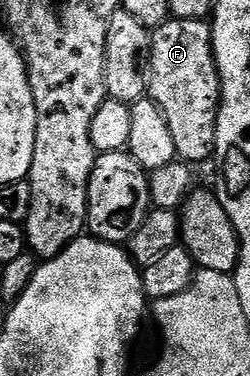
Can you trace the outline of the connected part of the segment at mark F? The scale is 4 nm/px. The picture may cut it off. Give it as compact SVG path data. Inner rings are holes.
M168 18L166 23L151 32L151 66L149 68L149 98L159 107L160 113L173 133L173 150L184 163L198 165L215 154L217 129L215 122L219 116L219 70L215 64L215 50L211 44L210 22L201 19Z

